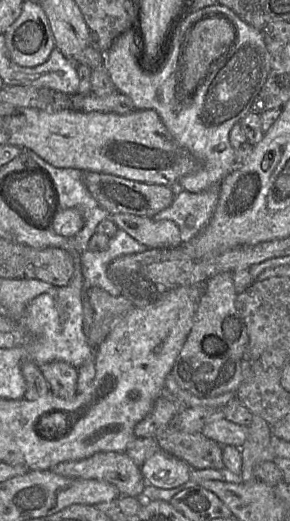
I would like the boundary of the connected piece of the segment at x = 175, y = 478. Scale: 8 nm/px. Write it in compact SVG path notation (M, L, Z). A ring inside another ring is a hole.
M157 450L140 467L145 480L161 489L173 489L186 484L190 466L185 461Z

